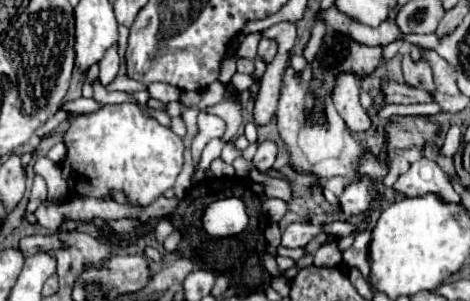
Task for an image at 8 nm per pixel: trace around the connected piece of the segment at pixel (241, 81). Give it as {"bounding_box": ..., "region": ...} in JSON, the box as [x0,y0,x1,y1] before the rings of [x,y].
{"bounding_box":[231,72,259,92],"region":[[[235,72],[235,76],[231,78],[231,82],[237,86],[237,90],[239,92],[243,92],[243,90],[247,90],[247,88],[251,88],[251,84],[253,82],[257,82],[259,78],[255,76],[255,74],[239,74],[239,72]]]}

